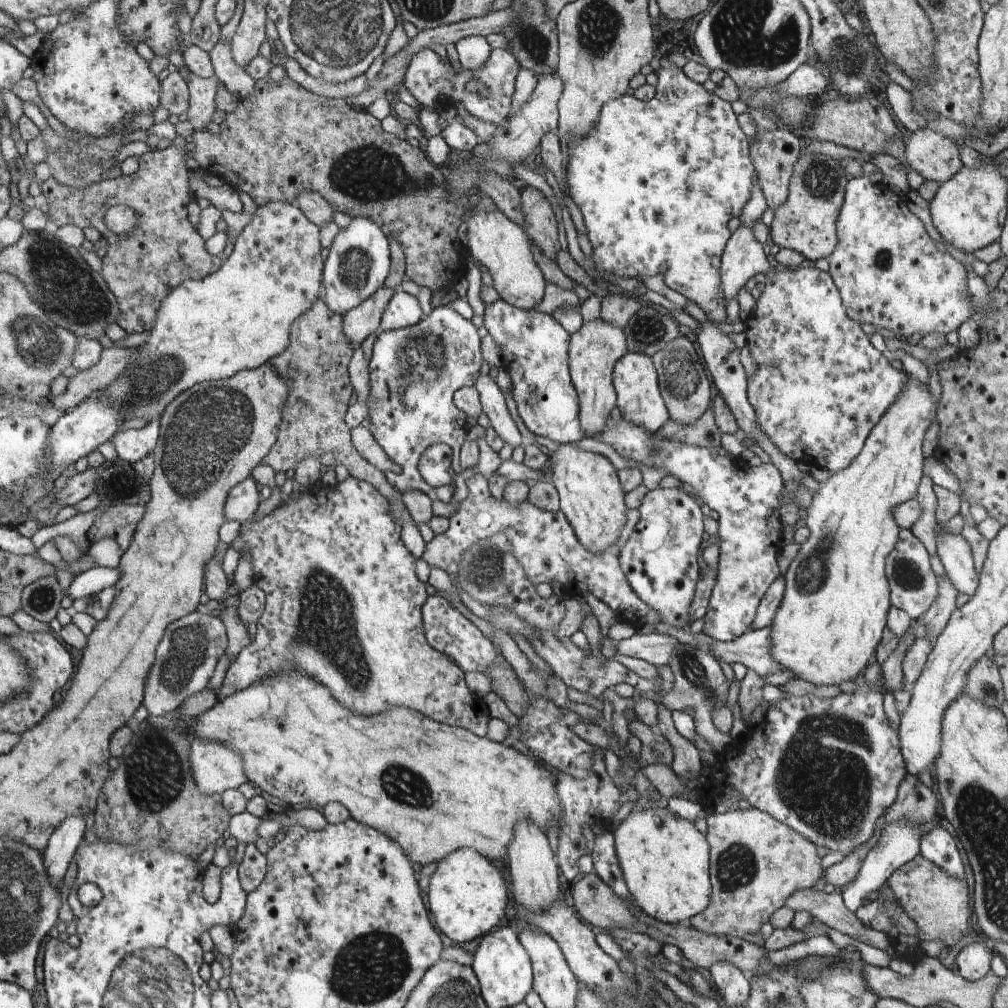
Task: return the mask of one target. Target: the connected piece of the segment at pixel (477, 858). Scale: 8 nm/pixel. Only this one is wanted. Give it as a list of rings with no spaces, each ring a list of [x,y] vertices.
[[[462,847],[439,861],[430,879],[427,901],[438,930],[442,930],[442,934],[446,934],[452,942],[466,944],[474,938],[484,937],[486,932],[491,931],[490,928],[502,920],[508,904],[508,888],[498,868],[492,866],[485,855],[478,850]]]

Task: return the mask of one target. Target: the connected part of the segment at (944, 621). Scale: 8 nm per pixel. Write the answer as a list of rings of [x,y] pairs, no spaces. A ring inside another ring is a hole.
[[[946,574],[938,578],[938,596],[934,604],[928,609],[928,612],[922,617],[921,623],[926,626],[928,640],[936,642],[936,638],[945,629],[954,611],[958,609],[956,601],[960,592],[956,586],[950,582],[950,578]]]

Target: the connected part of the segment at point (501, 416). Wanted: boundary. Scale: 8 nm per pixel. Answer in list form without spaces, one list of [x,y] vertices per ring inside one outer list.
[[[482,374],[474,386],[478,391],[482,410],[490,419],[492,428],[496,429],[498,436],[513,449],[520,446],[522,435],[510,416],[504,394],[496,381],[492,380],[489,374]]]

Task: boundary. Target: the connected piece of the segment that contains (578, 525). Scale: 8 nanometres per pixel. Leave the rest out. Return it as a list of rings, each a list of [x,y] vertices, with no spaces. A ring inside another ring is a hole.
[[[575,442],[558,446],[558,450],[549,455],[549,460],[552,470],[549,481],[558,491],[560,511],[569,519],[586,550],[604,554],[617,542],[626,524],[627,493],[618,482],[616,470],[604,455],[586,452],[578,448]]]

